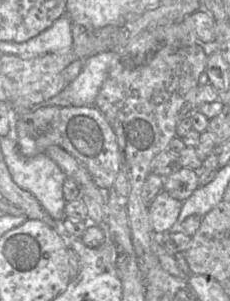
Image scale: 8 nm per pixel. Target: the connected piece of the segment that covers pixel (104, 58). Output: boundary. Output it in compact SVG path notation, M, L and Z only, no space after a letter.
M115 51L90 56L85 60L78 76L58 96L43 104L76 107L94 105L110 69L121 59L123 58Z

